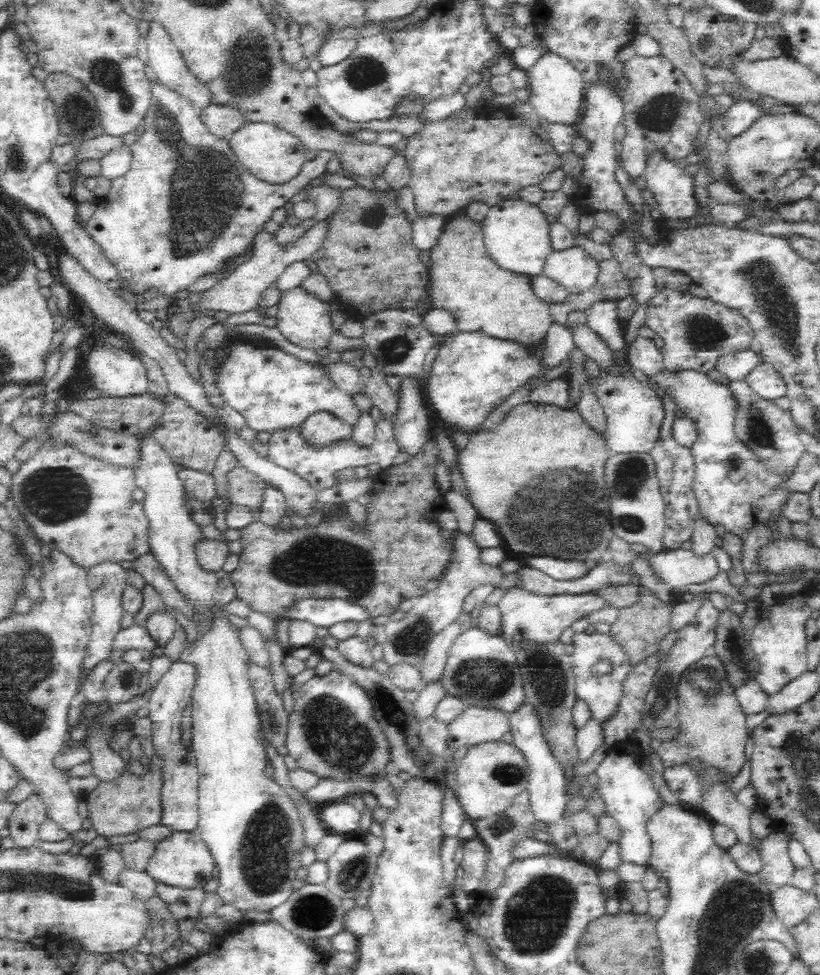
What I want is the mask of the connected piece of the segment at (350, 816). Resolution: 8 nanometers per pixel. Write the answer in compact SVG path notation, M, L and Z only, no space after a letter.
M345 799L332 800L320 806L320 819L332 834L355 834L360 826L360 812Z

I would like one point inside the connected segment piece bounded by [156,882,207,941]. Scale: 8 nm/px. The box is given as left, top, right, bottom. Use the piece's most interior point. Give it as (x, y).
(184, 903)

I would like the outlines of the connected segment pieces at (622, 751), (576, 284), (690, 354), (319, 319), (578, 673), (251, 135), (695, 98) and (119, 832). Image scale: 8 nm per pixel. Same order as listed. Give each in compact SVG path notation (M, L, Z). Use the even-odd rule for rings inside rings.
M634 737L622 741L616 747L610 745L604 759L597 766L595 773L598 776L598 792L606 804L606 812L610 814L620 830L619 846L620 857L622 862L639 864L648 867L649 858L651 856L651 839L649 838L647 824L650 819L657 814L665 805L661 794L653 787L651 778L642 770L641 761L646 757L638 740Z
M572 246L566 250L553 251L546 258L541 274L555 280L566 292L583 294L596 284L599 264L584 250Z
M668 287L658 288L646 306L645 325L664 340L661 349L663 364L666 370L698 370L707 373L716 369L718 360L726 354L734 354L750 348L754 340L754 332L750 323L734 309L728 308L711 298L703 298L695 292L679 291Z
M300 285L282 290L277 304L278 323L276 327L287 340L314 351L319 348L327 348L330 338L334 334L330 319L330 304L320 300L318 296L306 292Z
M598 631L588 634L588 632L575 633L573 641L573 653L570 655L572 661L572 670L575 678L575 693L577 698L588 703L591 718L603 723L612 718L618 702L623 696L623 682L632 670L633 666L627 659L626 654L607 633ZM600 657L612 657L614 663L614 672L612 674L596 675L593 672L593 664Z
M267 122L243 123L227 140L242 166L256 178L272 184L282 184L294 178L307 161L307 149L298 141L298 138Z
M664 55L634 56L622 62L625 136L621 159L626 172L636 178L643 174L650 154L660 153L671 161L685 160L691 154L692 140L698 136L706 114L700 109L699 94L689 78L674 68Z
M160 753L150 755L150 760L144 763L145 770L138 776L132 774L127 768L110 780L99 780L92 792L89 792L84 801L89 812L88 819L92 821L92 828L109 840L117 840L126 837L134 837L135 834L148 828L161 824L163 812L162 804L162 773L164 757Z

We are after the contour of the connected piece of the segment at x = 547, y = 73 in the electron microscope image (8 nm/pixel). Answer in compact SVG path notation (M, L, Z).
M546 51L539 56L532 66L528 67L528 90L530 97L526 100L540 118L551 122L562 122L574 125L581 113L582 100L586 83L582 73L566 57L558 52Z

